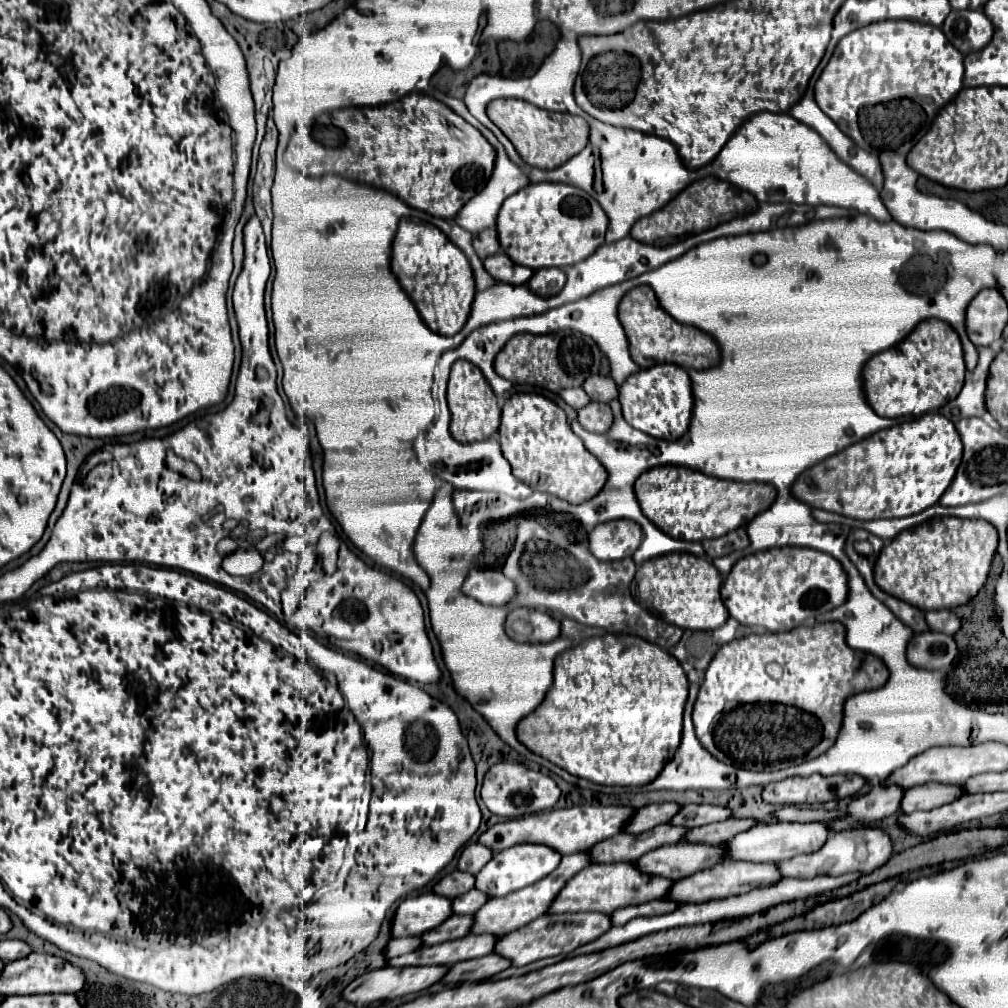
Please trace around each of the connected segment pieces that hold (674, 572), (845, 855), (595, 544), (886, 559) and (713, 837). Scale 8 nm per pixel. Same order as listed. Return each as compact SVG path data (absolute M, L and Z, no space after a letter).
M667 553L649 559L637 571L639 601L649 609L651 599L651 611L681 629L715 629L727 621L729 613L723 607L719 589L721 575L717 567L709 559L691 553Z
M857 827L851 831L835 833L815 853L803 853L793 859L785 859L783 863L777 863L777 869L781 877L797 877L797 879L811 879L817 875L843 875L849 871L859 871L867 875L875 871L875 867L887 863L889 857L891 857L891 839L887 833L871 827Z
M609 521L589 533L589 549L599 561L631 557L641 543L641 529L633 521Z
M935 517L901 531L879 553L873 567L875 583L921 611L955 609L973 599L983 587L997 549L997 533L983 519Z
M725 819L721 823L709 823L703 827L689 829L681 841L689 843L707 843L707 845L723 845L727 839L737 835L739 831L745 831L747 827L755 825L753 819Z

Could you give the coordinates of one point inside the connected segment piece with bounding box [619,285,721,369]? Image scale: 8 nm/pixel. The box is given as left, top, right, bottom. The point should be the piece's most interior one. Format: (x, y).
(654, 337)

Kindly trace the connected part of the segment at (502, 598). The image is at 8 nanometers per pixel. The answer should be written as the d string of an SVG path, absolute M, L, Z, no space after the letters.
M471 571L463 583L463 593L485 605L505 607L515 595L515 585L501 571Z

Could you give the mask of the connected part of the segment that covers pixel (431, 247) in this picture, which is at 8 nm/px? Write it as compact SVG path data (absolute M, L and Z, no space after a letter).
M411 217L401 219L393 239L391 271L433 333L455 335L461 331L475 297L475 281L467 257L443 235L443 231Z

